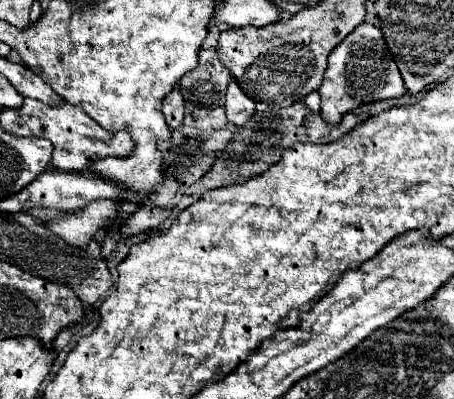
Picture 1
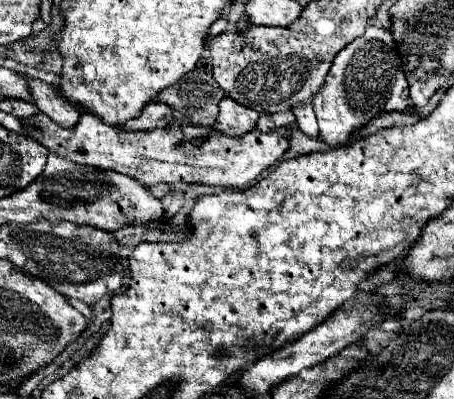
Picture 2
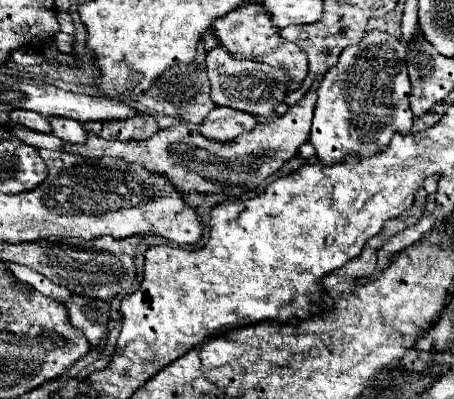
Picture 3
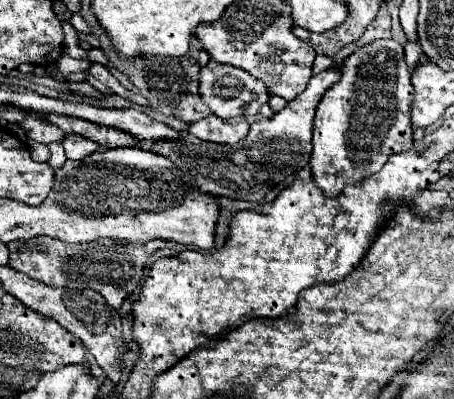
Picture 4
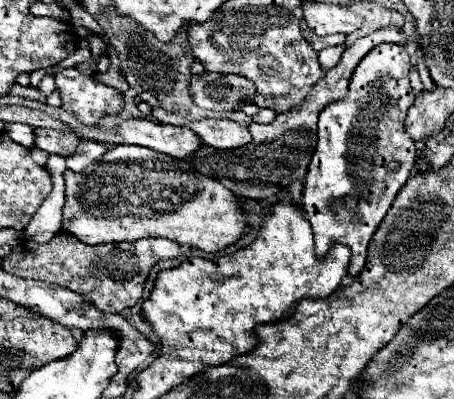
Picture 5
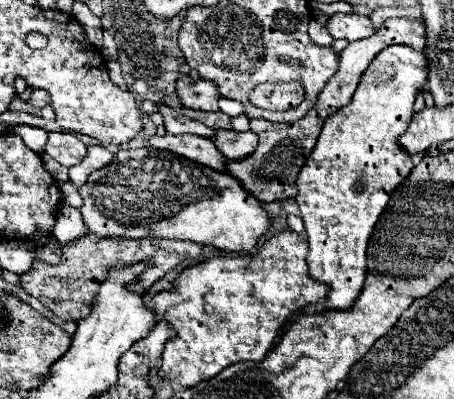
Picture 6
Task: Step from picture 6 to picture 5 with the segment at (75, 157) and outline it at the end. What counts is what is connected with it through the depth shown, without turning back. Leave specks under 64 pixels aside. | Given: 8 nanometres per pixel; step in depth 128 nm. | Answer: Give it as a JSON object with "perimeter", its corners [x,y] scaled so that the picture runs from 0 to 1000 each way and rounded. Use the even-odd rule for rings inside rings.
{"perimeter":[[[79,321],[79,366],[88,376],[145,396],[159,391],[159,381],[167,381],[167,361],[176,361],[176,346],[163,331]]]}

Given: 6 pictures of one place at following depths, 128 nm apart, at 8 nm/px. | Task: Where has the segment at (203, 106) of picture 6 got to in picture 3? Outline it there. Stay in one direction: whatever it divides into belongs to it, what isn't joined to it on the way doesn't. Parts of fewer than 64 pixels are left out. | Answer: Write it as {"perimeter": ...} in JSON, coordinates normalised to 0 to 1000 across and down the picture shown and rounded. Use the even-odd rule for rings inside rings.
{"perimeter":[[[476,115],[467,130],[458,130],[454,180],[463,201],[463,241],[476,266],[502,266],[568,296],[599,291],[604,266],[617,261],[634,231],[634,221],[626,216],[630,201],[621,175],[604,175],[599,165],[551,150],[524,150],[511,135],[502,135],[502,125],[489,115]]]}

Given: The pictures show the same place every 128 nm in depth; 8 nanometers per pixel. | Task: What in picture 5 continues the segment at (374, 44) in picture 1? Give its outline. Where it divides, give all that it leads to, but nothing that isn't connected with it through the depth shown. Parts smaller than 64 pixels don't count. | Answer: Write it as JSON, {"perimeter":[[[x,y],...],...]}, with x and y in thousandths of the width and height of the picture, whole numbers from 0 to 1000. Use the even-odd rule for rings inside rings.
{"perimeter":[[[837,110],[802,140],[802,150],[789,160],[789,170],[775,185],[771,201],[771,226],[762,246],[718,266],[705,281],[700,301],[700,366],[696,381],[683,401],[678,436],[670,446],[670,481],[665,481],[665,516],[674,551],[687,566],[692,581],[692,617],[696,617],[696,642],[714,647],[731,612],[758,612],[771,622],[771,667],[767,667],[767,692],[784,697],[802,662],[806,662],[806,622],[828,581],[833,561],[850,541],[863,501],[881,481],[881,471],[894,461],[903,446],[903,431],[916,411],[921,381],[916,366],[907,361],[903,341],[890,331],[890,296],[899,271],[912,261],[912,231],[903,221],[903,140],[881,110]],[[859,406],[881,406],[881,421],[872,431],[855,431]],[[762,496],[784,496],[789,516],[784,526],[767,521],[758,511]]]}

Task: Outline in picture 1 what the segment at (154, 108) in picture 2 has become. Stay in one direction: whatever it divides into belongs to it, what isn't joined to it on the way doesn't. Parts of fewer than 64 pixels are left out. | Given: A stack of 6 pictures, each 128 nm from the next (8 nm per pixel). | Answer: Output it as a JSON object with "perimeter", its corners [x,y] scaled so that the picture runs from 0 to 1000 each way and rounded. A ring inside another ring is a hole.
{"perimeter":[[[383,221],[370,241],[361,241],[357,261],[361,261],[357,281],[361,281],[361,291],[366,291],[370,316],[374,316],[379,326],[388,326],[388,321],[401,311],[401,296],[405,296],[405,246],[401,246],[401,236],[392,231],[392,221]]]}

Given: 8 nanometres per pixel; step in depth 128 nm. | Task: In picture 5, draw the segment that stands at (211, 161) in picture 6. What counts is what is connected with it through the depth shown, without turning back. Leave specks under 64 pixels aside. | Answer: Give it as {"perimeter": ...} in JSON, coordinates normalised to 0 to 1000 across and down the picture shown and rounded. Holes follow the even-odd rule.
{"perimeter":[[[286,296],[269,306],[260,316],[260,336],[273,361],[322,366],[379,396],[423,396],[449,361],[419,321],[348,311],[317,296]]]}

